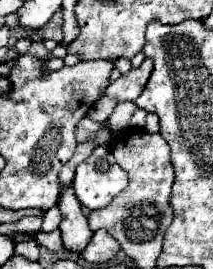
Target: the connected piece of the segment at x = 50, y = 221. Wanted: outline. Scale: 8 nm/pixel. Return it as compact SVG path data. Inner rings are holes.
M54 205L50 211L46 211L44 215L44 225L42 231L54 231L60 225L60 209Z

